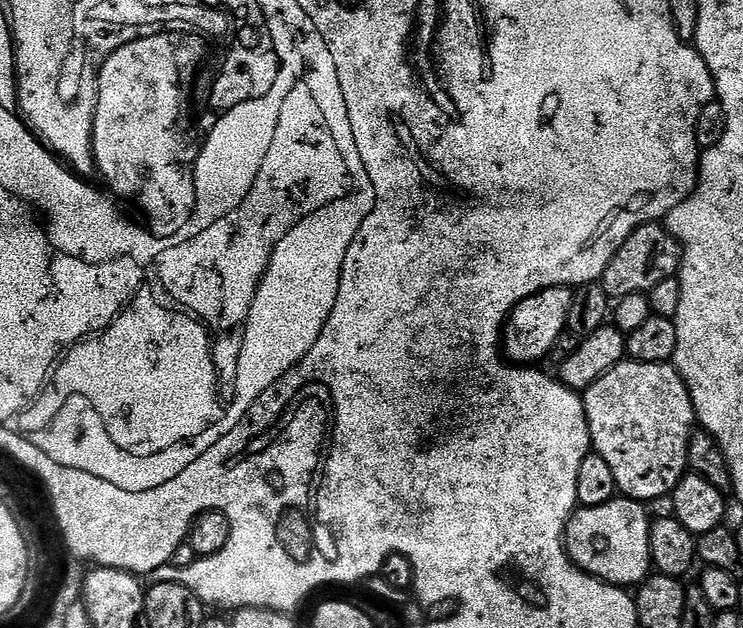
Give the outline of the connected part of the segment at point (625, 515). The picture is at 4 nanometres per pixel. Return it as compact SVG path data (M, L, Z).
M617 498L602 506L577 507L564 531L564 548L584 572L617 586L639 586L653 571L650 534L653 521L638 500Z

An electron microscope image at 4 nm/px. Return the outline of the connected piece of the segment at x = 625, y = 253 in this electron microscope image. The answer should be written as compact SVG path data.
M653 222L635 228L626 242L610 258L602 277L602 287L609 298L626 294L649 293L658 282L673 279L680 271L682 249L679 242L668 233L663 223Z

